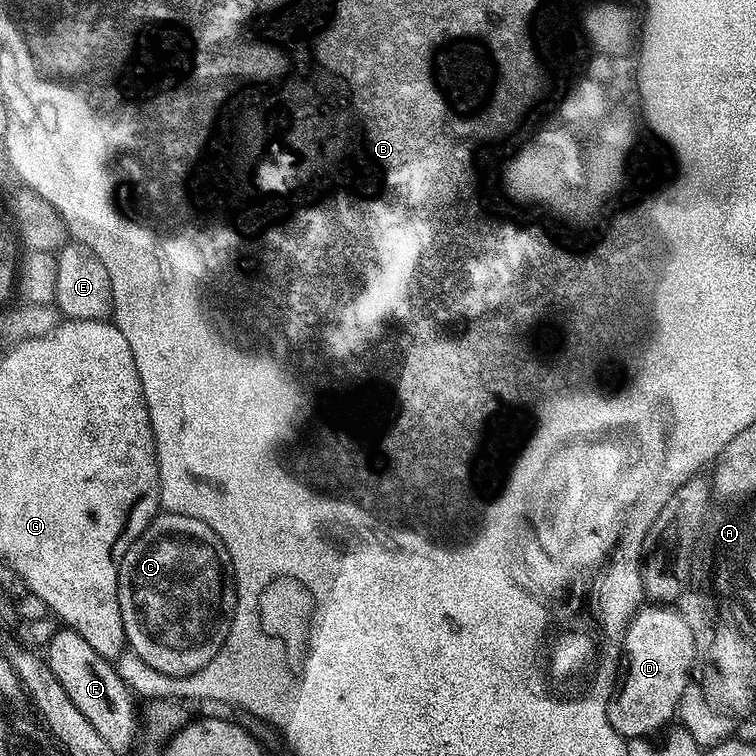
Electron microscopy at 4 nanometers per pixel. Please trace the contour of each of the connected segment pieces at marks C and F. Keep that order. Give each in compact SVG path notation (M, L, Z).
M173 512L157 514L122 558L118 570L118 606L127 647L139 654L142 662L167 676L189 676L202 670L226 642L236 609L236 586L227 550L206 522Z
M64 626L53 631L51 640L46 644L46 659L54 678L62 684L62 690L70 696L70 702L86 714L90 726L106 738L109 746L114 746L117 754L124 754L124 751L133 747L138 736L138 712L132 709L133 693L127 684L122 682L122 678L117 674L115 667L103 656L93 650L82 638L73 632L71 628Z

